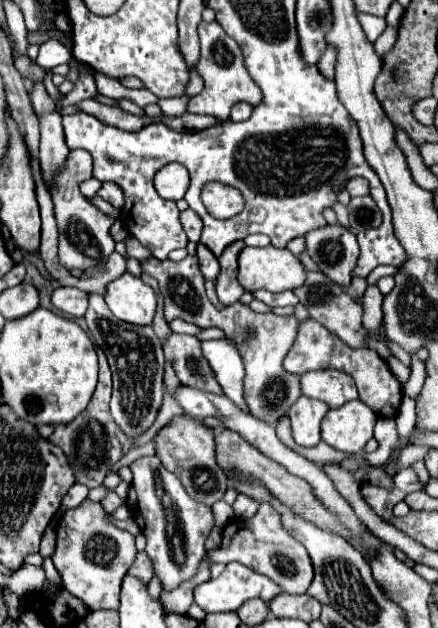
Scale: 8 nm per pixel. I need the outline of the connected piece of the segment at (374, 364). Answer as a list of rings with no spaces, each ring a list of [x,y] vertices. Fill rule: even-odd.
[[[308,318],[300,324],[296,342],[292,344],[292,348],[284,360],[284,368],[292,374],[304,374],[308,370],[322,370],[322,368],[342,370],[354,378],[358,398],[364,404],[368,404],[376,412],[376,416],[394,418],[398,414],[398,408],[402,402],[402,386],[396,380],[396,376],[390,372],[388,364],[374,350],[348,348],[340,338],[336,338],[336,334],[332,334],[330,330],[326,330],[320,322],[316,322],[312,318]]]

